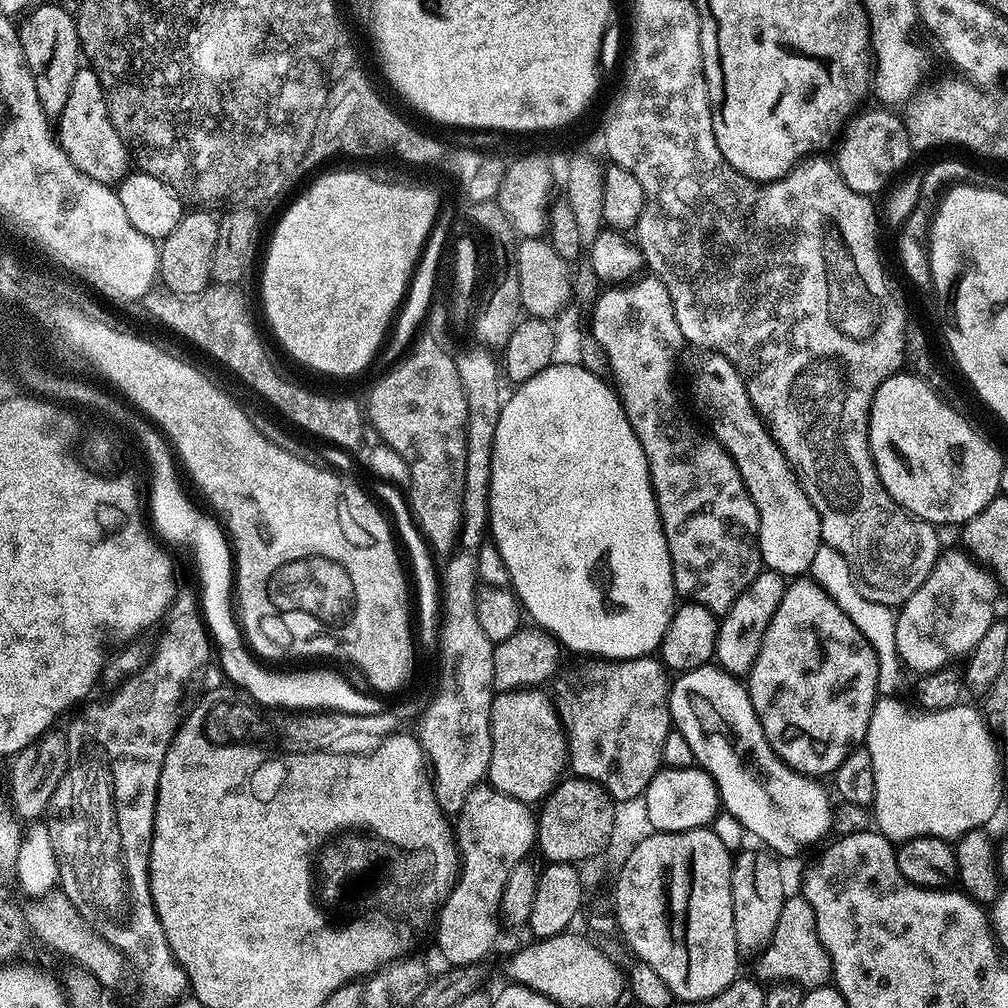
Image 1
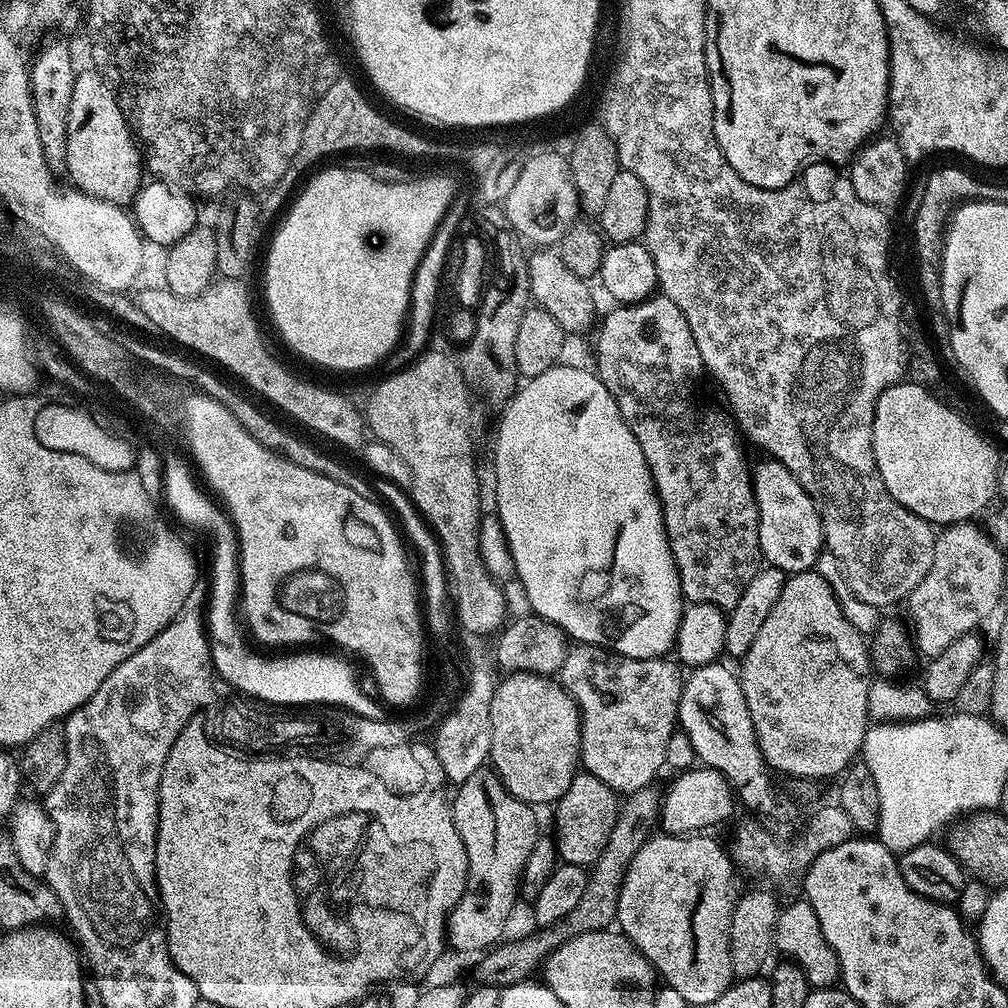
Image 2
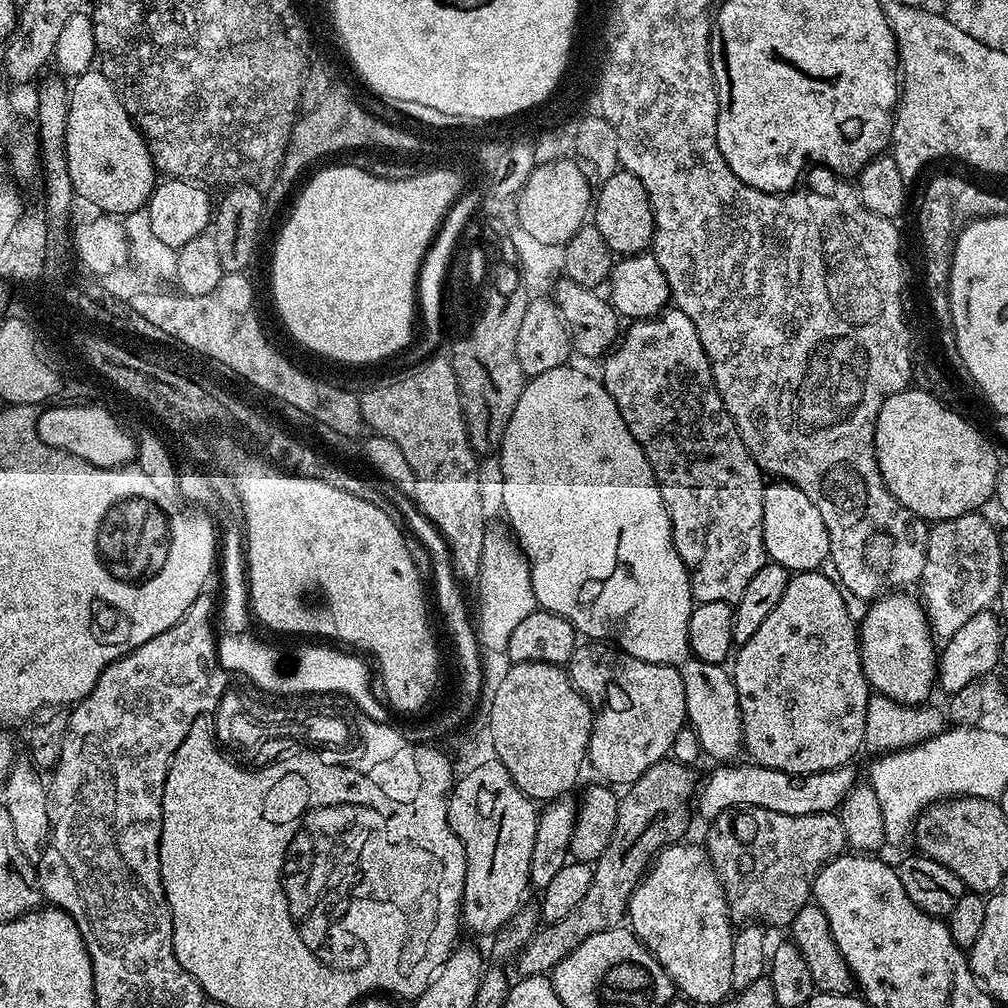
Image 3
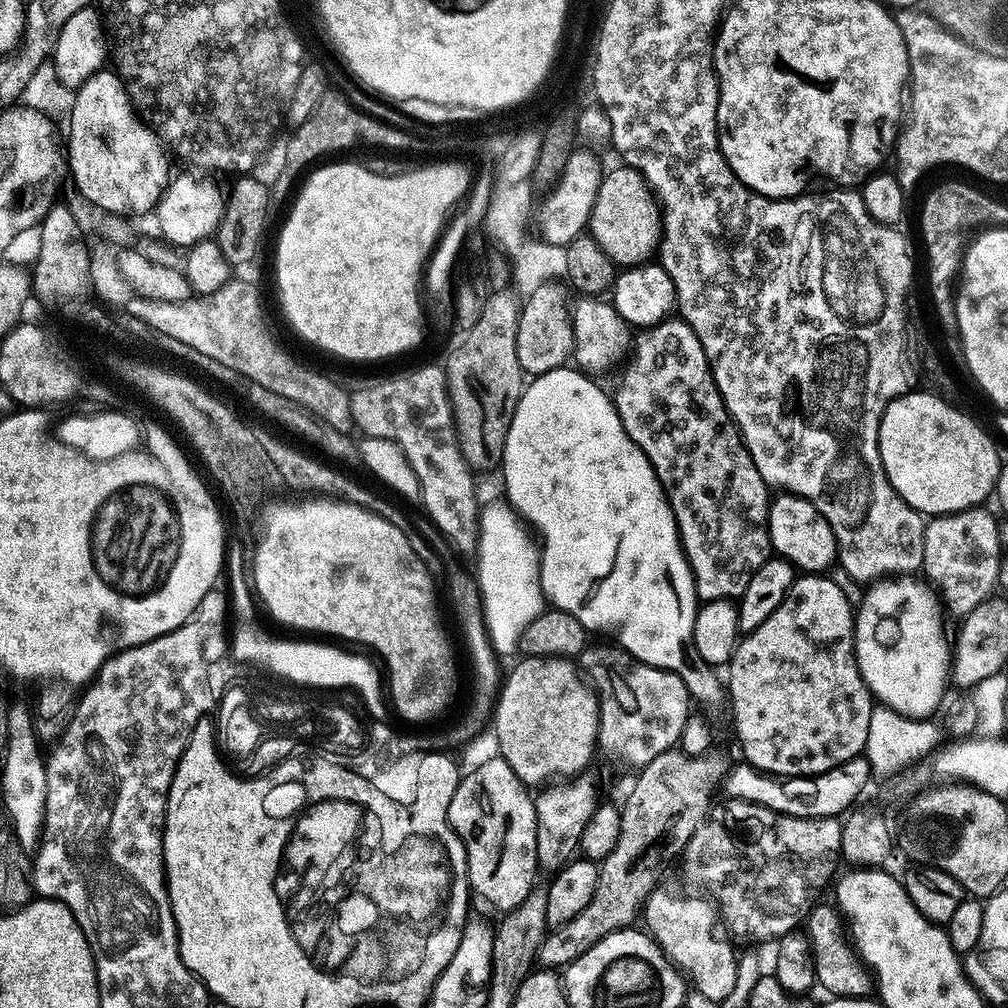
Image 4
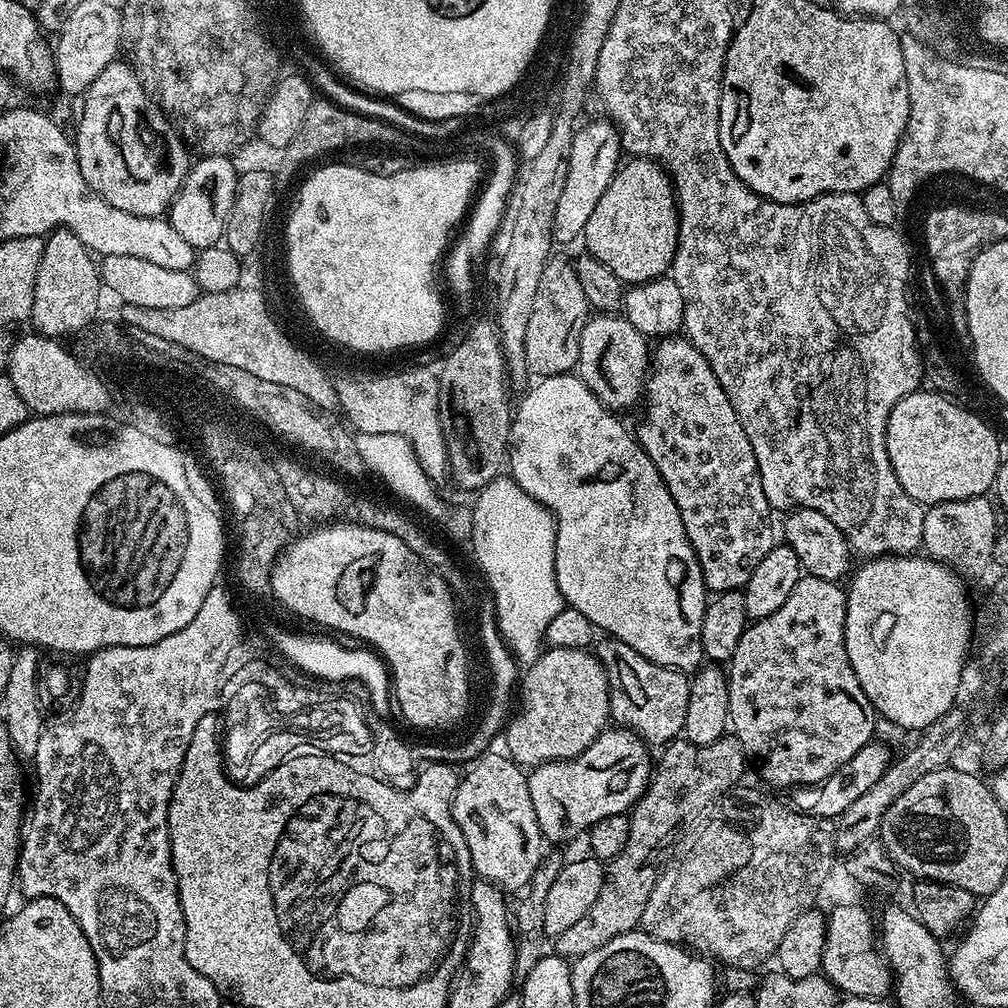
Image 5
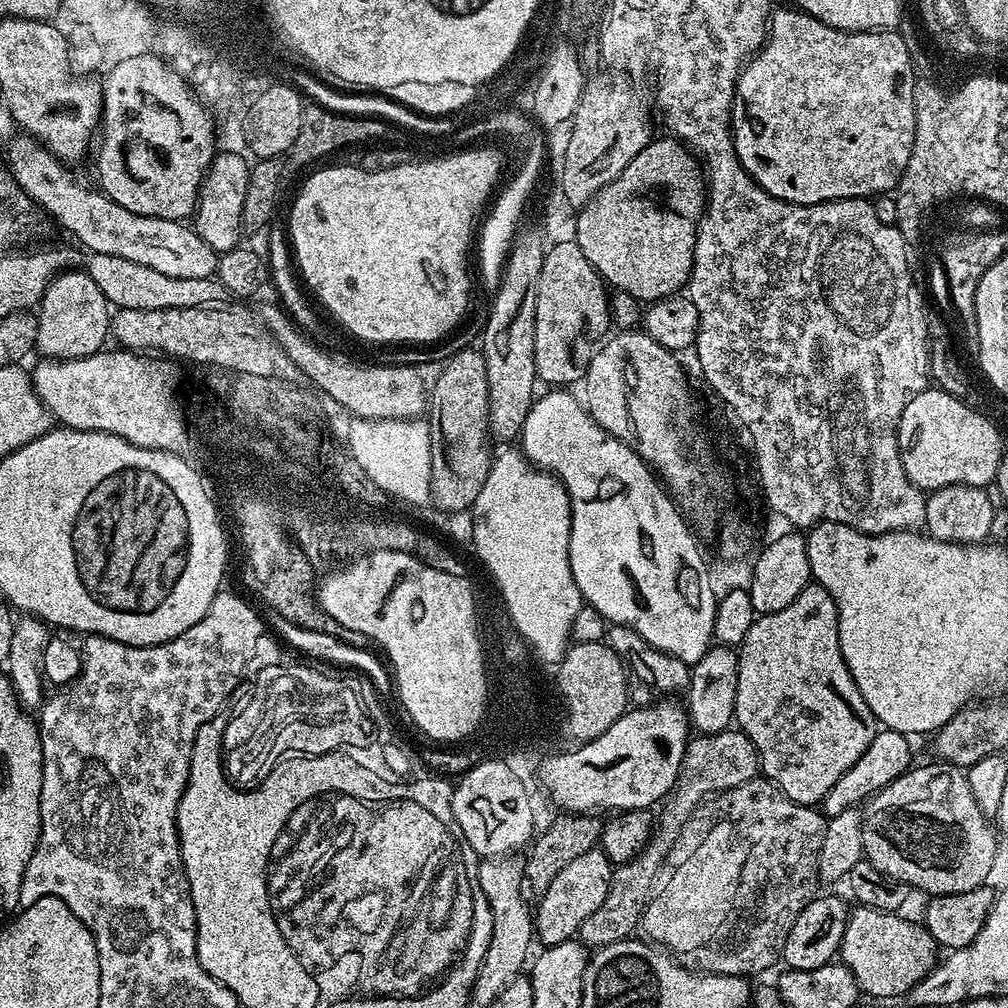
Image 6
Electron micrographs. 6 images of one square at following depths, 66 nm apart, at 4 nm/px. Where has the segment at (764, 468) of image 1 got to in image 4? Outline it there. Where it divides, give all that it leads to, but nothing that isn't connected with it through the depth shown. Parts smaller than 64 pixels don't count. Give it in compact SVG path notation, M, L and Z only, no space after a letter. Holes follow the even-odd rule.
M780 494L768 506L768 533L772 552L789 560L793 568L804 574L824 574L832 563L837 563L838 549L830 522L808 500L791 494Z

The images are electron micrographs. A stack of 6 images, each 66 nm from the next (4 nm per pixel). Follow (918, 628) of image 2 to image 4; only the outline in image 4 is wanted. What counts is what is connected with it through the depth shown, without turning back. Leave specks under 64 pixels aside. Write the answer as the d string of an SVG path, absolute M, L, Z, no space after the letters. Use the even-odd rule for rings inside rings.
M981 506L951 512L949 516L933 516L924 526L923 575L935 585L946 601L947 611L951 615L953 612L956 618L968 616L974 606L988 599L998 588L1002 545L998 540L997 517L986 509Z

